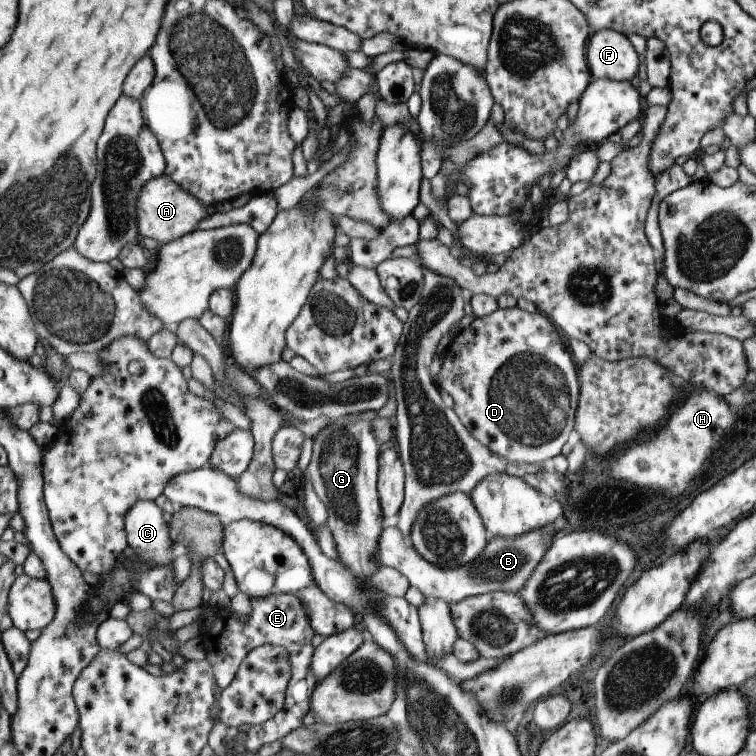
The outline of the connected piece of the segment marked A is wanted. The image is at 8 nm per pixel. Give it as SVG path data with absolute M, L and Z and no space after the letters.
M161 174L143 184L135 199L136 232L138 238L152 238L157 245L171 242L184 234L195 231L199 219L207 216L205 207L194 196L178 187L170 178Z

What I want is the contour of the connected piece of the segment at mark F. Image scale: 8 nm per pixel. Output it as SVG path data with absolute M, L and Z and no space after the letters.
M611 29L591 32L586 47L586 63L592 78L634 82L637 53L626 35Z

